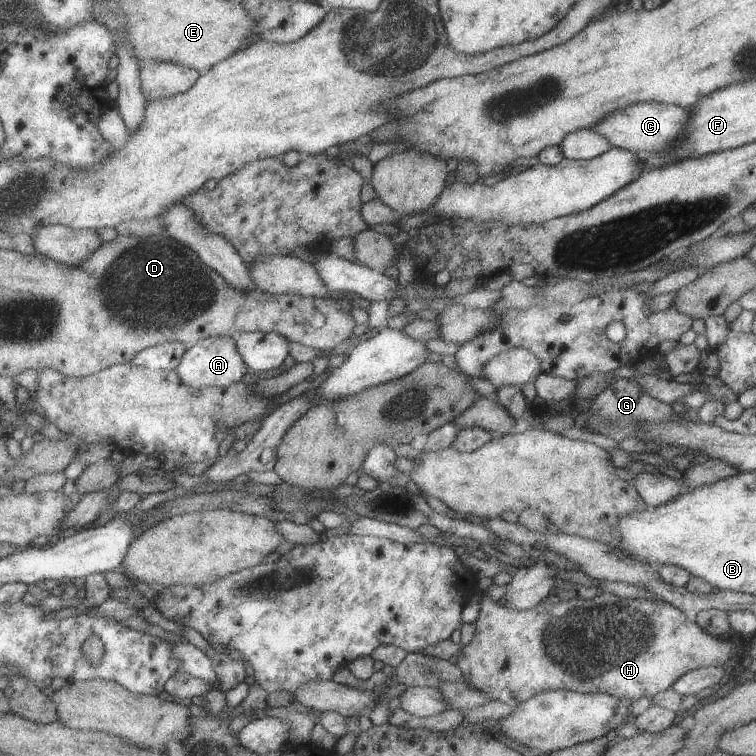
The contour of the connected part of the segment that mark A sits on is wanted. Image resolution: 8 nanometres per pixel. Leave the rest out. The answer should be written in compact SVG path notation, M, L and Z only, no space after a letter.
M215 336L207 337L196 342L187 349L183 355L183 360L176 370L180 373L181 380L196 389L207 387L227 388L232 384L241 382L245 374L251 369L244 356L241 356L240 349L237 348L236 337Z

